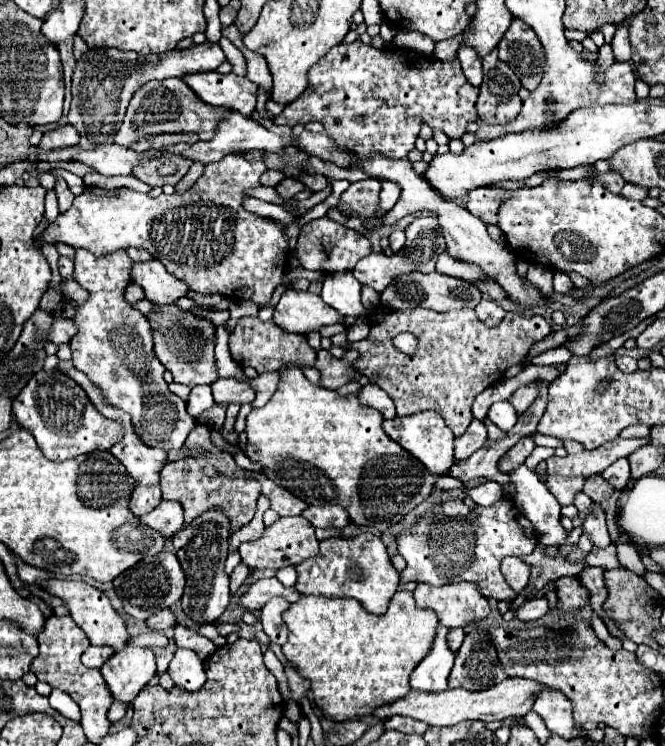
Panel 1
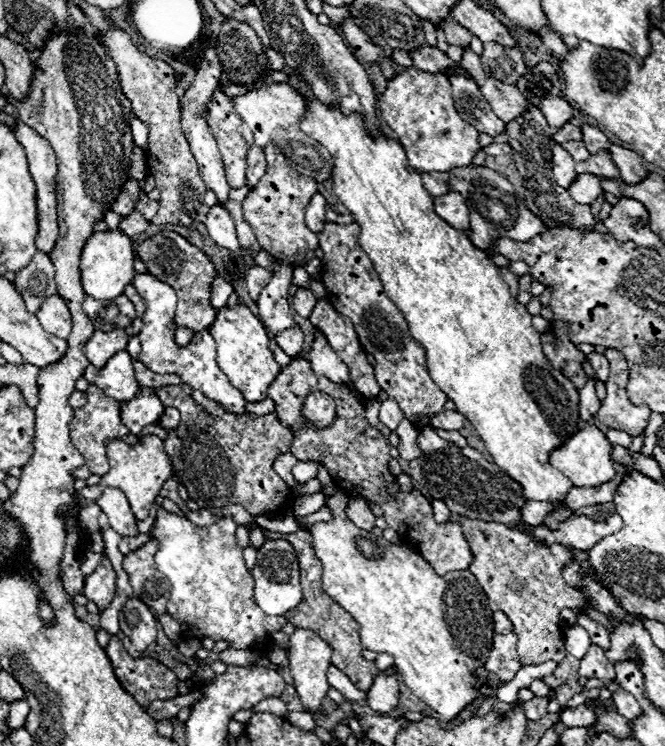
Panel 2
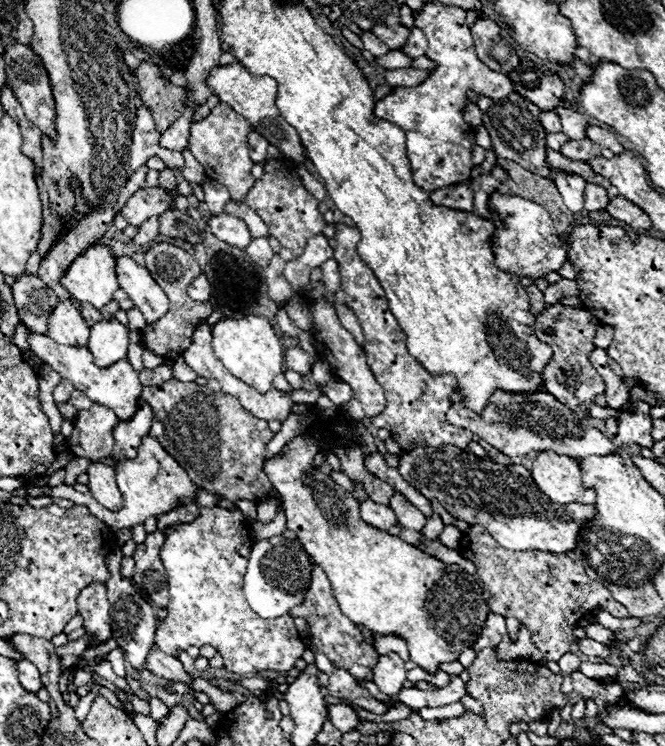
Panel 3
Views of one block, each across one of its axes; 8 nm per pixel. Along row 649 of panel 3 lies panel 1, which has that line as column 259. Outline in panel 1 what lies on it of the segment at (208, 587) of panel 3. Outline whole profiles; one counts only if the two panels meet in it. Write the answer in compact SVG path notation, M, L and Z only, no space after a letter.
M232 154L224 156L220 162L208 164L194 186L170 196L160 194L152 198L130 188L86 188L76 196L72 208L62 212L40 238L50 244L64 242L80 246L96 256L128 246L144 248L194 292L218 292L232 300L246 298L264 306L270 302L272 290L282 282L288 270L286 228L242 206L244 198L248 198L246 190L262 186L260 176L264 172L264 160Z

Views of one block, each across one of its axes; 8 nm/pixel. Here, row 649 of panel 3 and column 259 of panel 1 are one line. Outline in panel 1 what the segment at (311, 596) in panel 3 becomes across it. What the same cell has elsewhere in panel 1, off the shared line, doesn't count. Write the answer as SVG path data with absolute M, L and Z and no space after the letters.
M258 316L240 318L238 324L234 326L234 330L230 332L228 346L230 346L232 360L234 360L240 368L252 366L252 368L258 370L258 374L274 372L274 370L278 370L280 366L284 366L284 364L288 364L288 362L298 364L298 366L314 366L314 362L316 362L316 350L310 348L310 344L306 342L306 336L284 332L284 330L282 330L278 324L274 324L272 320L262 322Z

